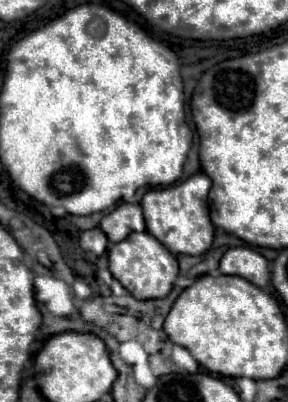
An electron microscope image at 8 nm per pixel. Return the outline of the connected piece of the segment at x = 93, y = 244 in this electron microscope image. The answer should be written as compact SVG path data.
M92 228L92 230L82 232L80 246L86 252L94 252L96 256L102 256L106 252L106 248L108 248L108 238L104 236L104 232L100 228Z

